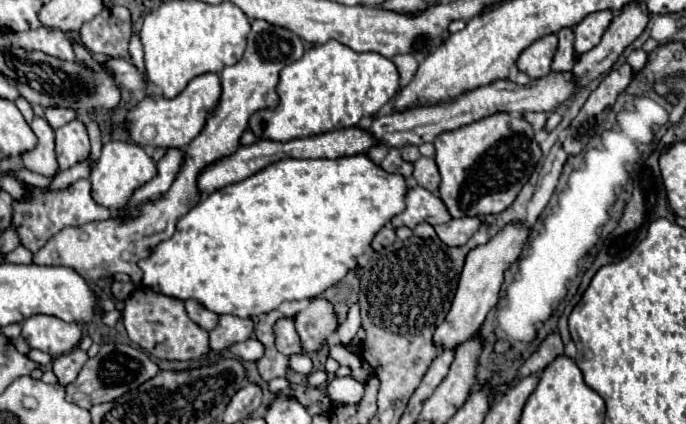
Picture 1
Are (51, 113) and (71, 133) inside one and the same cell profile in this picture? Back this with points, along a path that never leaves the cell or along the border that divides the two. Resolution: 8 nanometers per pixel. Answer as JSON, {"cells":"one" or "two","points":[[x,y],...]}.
{"cells":"two","points":[[55,131],[58,128],[61,128],[62,126],[69,124],[70,122],[72,122],[72,120],[77,119]]}

